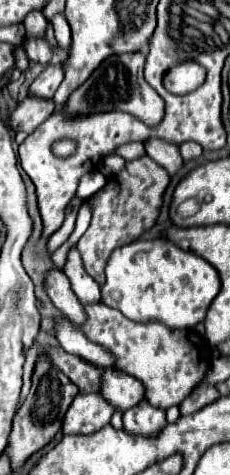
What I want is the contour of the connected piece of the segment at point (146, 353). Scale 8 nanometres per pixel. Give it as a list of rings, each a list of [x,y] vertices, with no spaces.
[[[104,303],[84,305],[84,313],[86,321],[78,325],[78,329],[92,343],[112,353],[116,369],[138,377],[144,383],[144,397],[154,407],[168,409],[180,405],[200,385],[210,367],[210,347],[192,329],[172,329],[162,323],[136,323]]]

